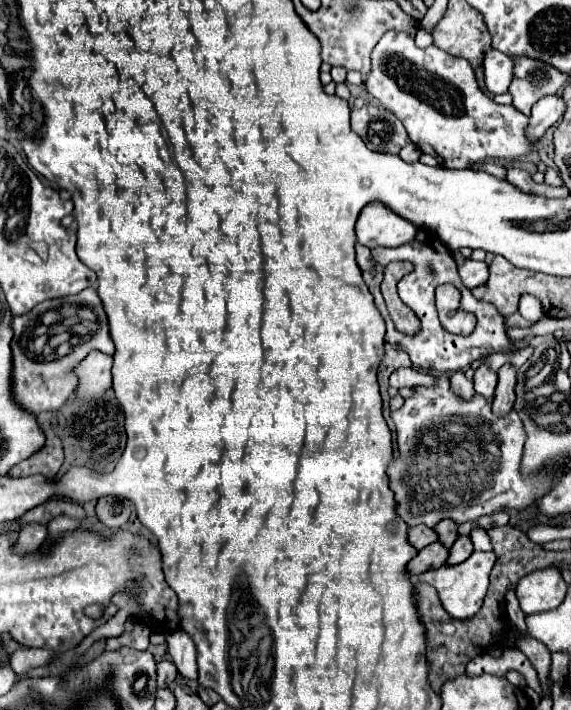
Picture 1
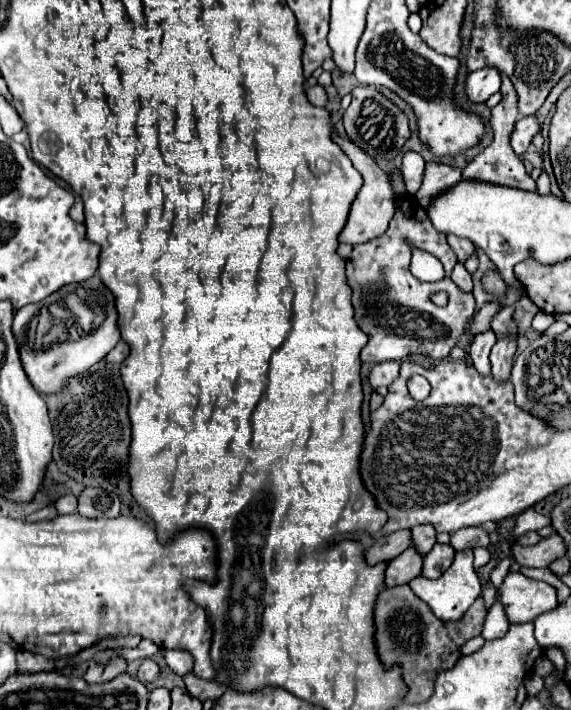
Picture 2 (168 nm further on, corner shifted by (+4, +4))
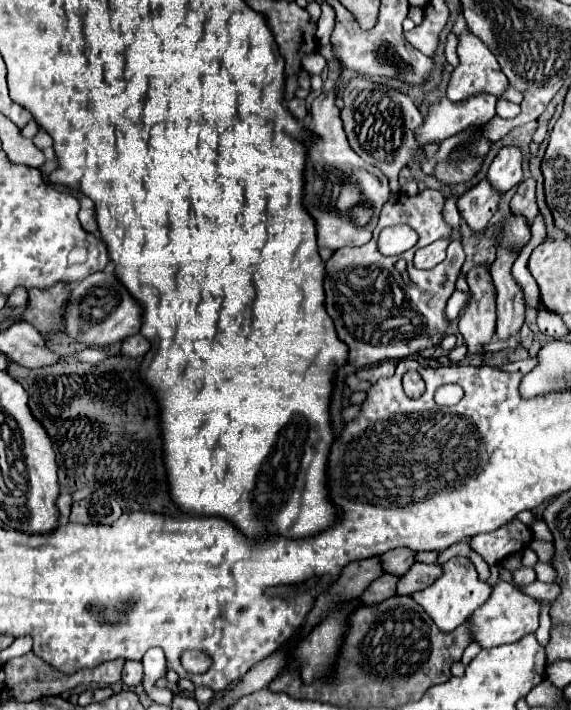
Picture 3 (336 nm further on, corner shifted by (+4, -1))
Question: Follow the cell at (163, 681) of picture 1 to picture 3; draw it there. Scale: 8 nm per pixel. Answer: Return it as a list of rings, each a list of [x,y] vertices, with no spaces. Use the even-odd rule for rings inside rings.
[[[127,661],[121,681],[125,685],[129,685],[129,687],[141,685],[141,681],[143,681],[143,665],[141,665],[141,661]]]

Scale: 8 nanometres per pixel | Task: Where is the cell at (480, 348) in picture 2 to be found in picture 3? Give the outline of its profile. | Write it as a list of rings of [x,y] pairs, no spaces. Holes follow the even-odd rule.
[[[487,265],[473,267],[467,273],[467,283],[471,299],[459,319],[459,331],[465,337],[467,351],[473,355],[483,355],[485,345],[491,343],[495,335],[495,291]]]

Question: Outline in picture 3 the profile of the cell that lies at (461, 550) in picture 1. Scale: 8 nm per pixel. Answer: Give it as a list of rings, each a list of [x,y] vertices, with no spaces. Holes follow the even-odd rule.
[[[415,563],[397,583],[397,595],[411,595],[415,591],[421,591],[425,587],[429,587],[439,573],[443,573],[443,567],[439,567],[437,563],[427,565],[427,563]]]

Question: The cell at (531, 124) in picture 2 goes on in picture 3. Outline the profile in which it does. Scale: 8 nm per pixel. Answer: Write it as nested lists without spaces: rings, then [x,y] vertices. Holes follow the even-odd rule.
[[[505,145],[499,149],[497,157],[493,159],[487,177],[497,191],[509,191],[523,179],[523,155],[517,145]]]

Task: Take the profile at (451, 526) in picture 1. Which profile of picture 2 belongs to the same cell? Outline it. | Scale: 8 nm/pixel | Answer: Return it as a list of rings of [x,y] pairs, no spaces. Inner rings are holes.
[[[413,526],[411,538],[413,538],[413,548],[419,554],[427,554],[435,546],[435,530],[431,526]]]

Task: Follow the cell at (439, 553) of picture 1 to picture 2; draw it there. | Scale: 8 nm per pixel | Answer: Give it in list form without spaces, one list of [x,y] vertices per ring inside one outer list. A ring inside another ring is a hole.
[[[407,548],[399,558],[391,560],[385,570],[385,586],[393,588],[399,584],[407,584],[409,580],[421,576],[423,556],[419,556],[413,548]]]

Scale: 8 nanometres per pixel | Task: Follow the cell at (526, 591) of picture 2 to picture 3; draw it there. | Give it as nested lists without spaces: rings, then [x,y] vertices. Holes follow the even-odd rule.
[[[499,581],[493,587],[493,593],[487,599],[487,603],[483,603],[471,615],[471,623],[475,625],[473,639],[481,647],[497,647],[497,645],[505,645],[505,643],[515,643],[523,635],[535,633],[535,629],[539,627],[539,611],[541,611],[541,605],[543,605],[543,601],[537,601],[533,597],[527,597],[515,583]]]

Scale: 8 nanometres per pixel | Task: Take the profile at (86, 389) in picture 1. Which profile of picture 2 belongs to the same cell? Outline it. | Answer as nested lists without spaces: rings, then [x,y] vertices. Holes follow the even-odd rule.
[[[121,340],[121,342],[105,356],[105,360],[107,360],[109,364],[113,364],[113,362],[123,362],[127,356],[129,356],[129,346],[127,346],[127,342]]]

